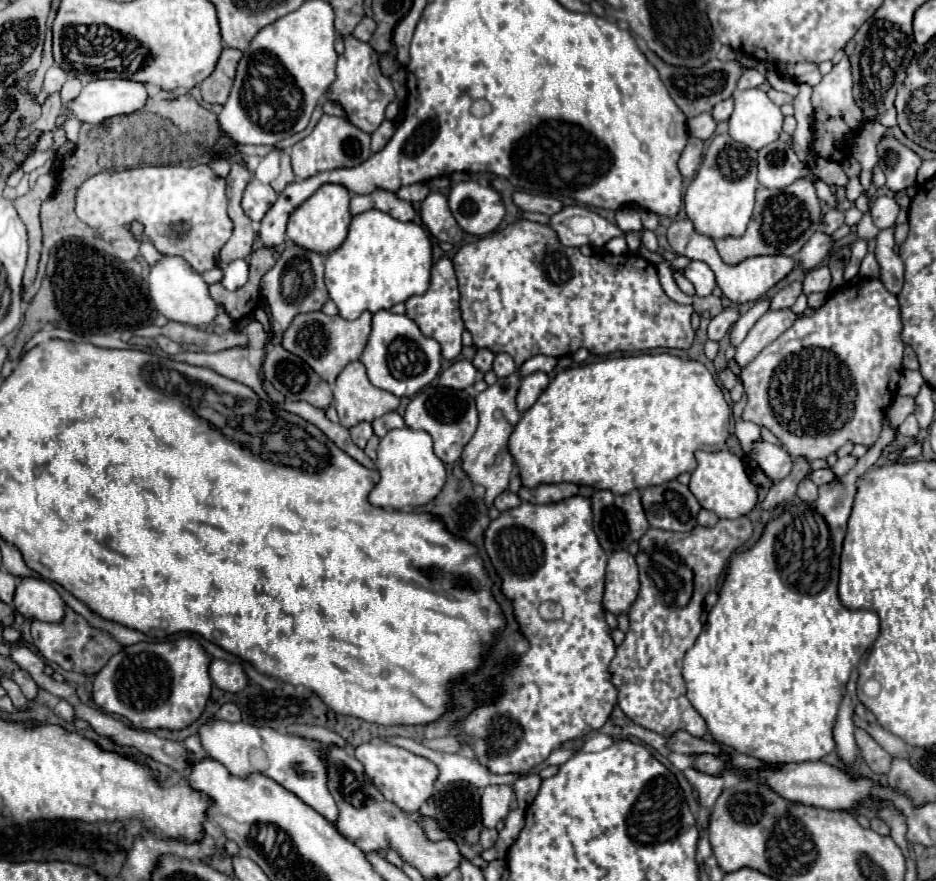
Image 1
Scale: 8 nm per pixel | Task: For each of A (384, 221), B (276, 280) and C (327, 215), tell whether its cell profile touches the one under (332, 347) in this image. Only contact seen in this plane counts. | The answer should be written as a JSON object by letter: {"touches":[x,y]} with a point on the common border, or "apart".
{"A":{"touches":[357,317]},"B":{"touches":[298,314]},"C":"apart"}

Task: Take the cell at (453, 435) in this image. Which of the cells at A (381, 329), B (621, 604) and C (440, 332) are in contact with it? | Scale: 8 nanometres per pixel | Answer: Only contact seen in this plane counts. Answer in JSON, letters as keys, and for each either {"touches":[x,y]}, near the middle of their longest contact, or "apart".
{"A":{"touches":[421,389]},"B":"apart","C":"apart"}

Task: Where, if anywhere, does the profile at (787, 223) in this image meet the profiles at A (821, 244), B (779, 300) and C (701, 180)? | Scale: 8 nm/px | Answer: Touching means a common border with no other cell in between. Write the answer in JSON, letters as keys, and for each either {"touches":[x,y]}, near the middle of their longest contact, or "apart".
{"A":{"touches":[807,241]},"B":"apart","C":{"touches":[748,222]}}

